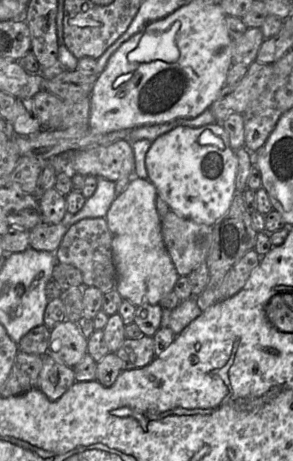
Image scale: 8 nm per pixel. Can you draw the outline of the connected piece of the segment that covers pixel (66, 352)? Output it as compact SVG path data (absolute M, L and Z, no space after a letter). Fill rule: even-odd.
M65 320L50 331L49 351L55 359L74 367L87 354L88 339L77 323Z

